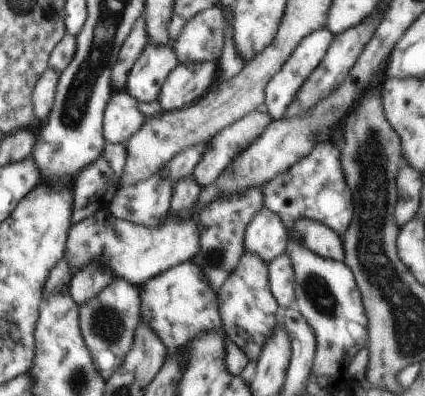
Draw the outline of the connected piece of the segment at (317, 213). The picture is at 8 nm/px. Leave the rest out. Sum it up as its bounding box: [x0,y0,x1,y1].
[263,138,354,238]

